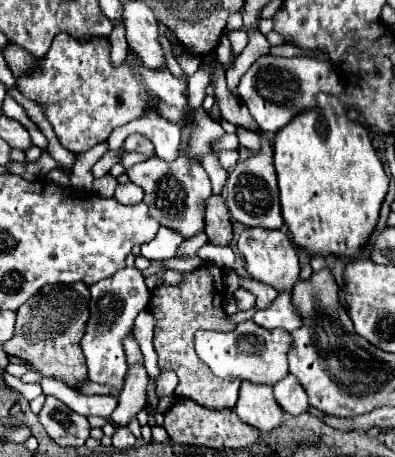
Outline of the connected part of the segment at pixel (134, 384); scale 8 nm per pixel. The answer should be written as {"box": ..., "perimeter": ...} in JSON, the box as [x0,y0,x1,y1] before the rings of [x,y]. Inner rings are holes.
{"box":[111,365,149,427],"perimeter":[[[131,365],[129,373],[125,377],[125,385],[121,389],[121,395],[119,395],[119,405],[111,415],[115,425],[127,427],[129,421],[133,421],[137,417],[137,413],[145,409],[147,383],[149,383],[149,377],[147,377],[145,367],[143,365]]]}

